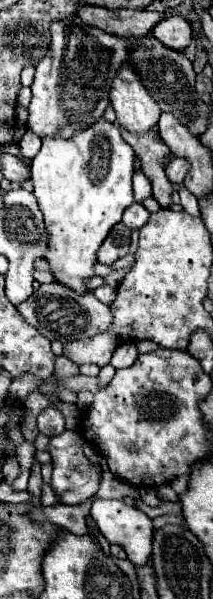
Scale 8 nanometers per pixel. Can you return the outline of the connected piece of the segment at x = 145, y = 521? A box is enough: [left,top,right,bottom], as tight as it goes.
[91,499,153,567]

